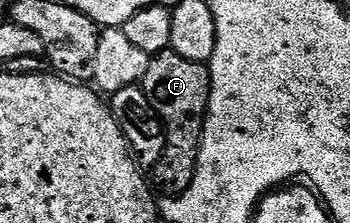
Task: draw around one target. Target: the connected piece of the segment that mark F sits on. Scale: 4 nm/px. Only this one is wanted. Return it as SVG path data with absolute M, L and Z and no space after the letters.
M173 49L155 54L148 62L148 70L142 82L144 94L152 100L154 111L164 120L166 144L162 165L168 169L180 169L173 179L173 190L183 191L194 179L194 147L199 146L204 134L204 116L208 113L212 75L203 61L191 61L178 55Z

